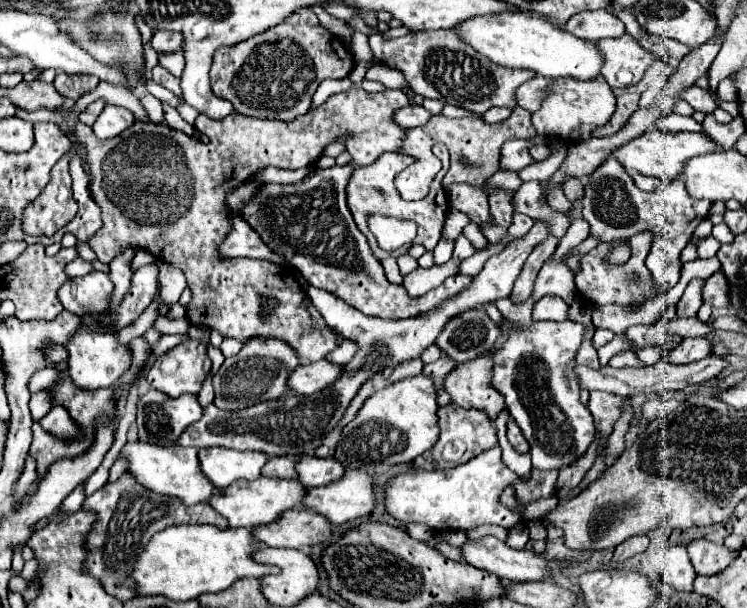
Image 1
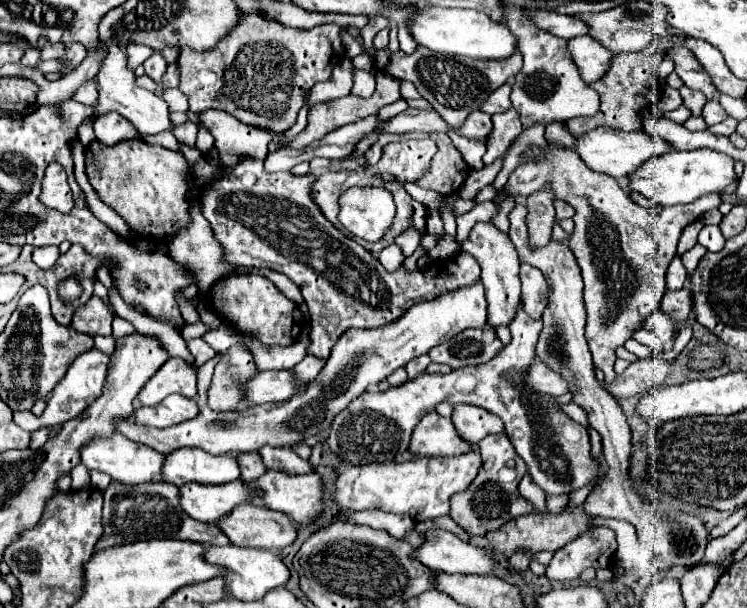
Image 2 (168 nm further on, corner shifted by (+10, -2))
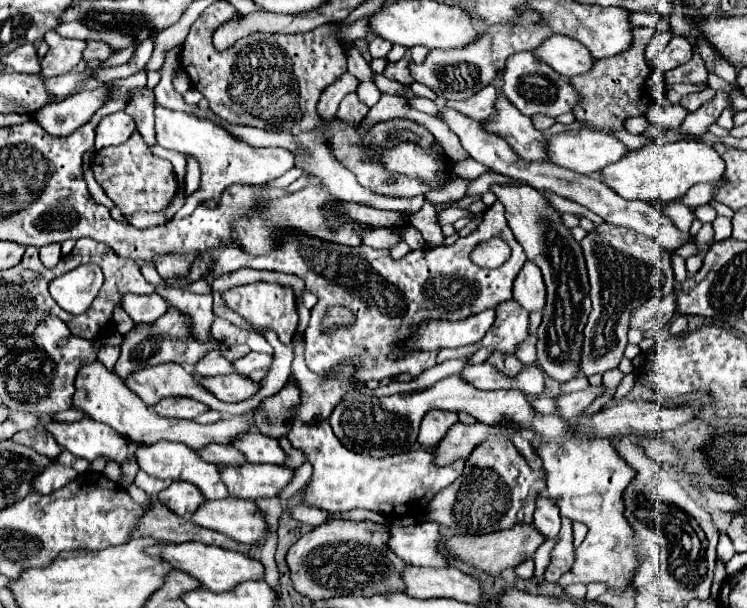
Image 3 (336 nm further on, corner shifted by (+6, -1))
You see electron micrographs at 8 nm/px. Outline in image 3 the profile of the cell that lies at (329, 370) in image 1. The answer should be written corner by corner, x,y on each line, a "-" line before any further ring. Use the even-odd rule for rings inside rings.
230,373
230,375
216,375
216,377
204,377
200,383
214,393
220,401
228,403
240,403
248,397
254,397
260,389
258,381
252,381
246,375
240,373

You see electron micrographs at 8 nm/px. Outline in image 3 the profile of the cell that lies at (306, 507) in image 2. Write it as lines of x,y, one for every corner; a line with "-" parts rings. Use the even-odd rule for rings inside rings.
244,463
240,467
220,467
220,475
228,487
230,497
236,499
272,499
292,481
294,471
282,465

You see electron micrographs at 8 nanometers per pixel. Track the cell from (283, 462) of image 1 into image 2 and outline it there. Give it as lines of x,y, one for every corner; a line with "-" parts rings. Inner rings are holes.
258,452
238,454
238,466
240,466
240,472
242,472
240,474
242,480
256,480
256,476
262,476
266,472

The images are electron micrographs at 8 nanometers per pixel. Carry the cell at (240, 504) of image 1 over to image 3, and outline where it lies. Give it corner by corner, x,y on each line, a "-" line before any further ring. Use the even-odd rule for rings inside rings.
174,481
168,489
160,491
158,499
168,509
186,519
190,519
196,513
196,507
200,507
200,503
204,503
204,495
200,495
200,489
196,485
180,481

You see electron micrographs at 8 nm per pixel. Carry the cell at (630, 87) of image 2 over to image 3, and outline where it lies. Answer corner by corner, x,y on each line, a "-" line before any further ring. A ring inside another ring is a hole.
646,27
634,29
634,41
628,51
614,57
600,59
594,63
592,71
570,79
572,87
582,95
582,103
574,107
576,121
586,123
590,129
602,129
602,131
614,133
624,129
626,119
640,117
646,113
650,105
646,95
646,79
650,75
650,69
644,61
644,49
652,37
654,37
654,31

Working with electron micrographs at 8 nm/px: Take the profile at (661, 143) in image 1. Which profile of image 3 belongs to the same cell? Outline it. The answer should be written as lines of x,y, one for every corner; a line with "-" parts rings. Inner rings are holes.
578,129
578,131
564,131
558,133
556,137
552,137
548,141
548,155
550,161
570,169
574,173
582,173
582,175
592,175
602,171
604,167
608,167
608,163
616,163
620,157
624,157
628,153
628,147
614,137
612,133
604,133
604,131
592,131
592,129

